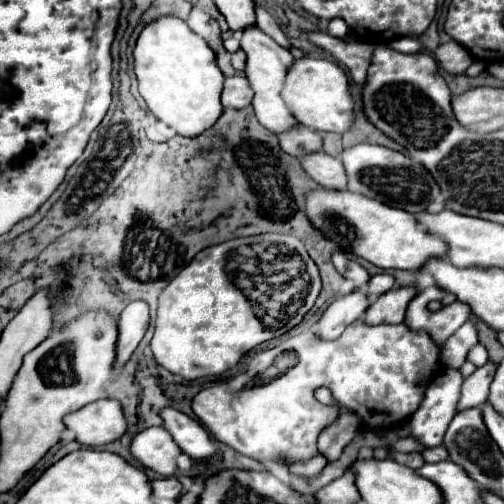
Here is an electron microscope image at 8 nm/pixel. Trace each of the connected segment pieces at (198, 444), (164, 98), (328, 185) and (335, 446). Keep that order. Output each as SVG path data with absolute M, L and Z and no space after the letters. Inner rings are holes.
M164 409L160 415L164 419L164 427L172 433L178 447L192 459L202 461L216 453L214 441L202 423L176 409Z
M160 17L158 21L154 21L142 29L136 49L134 49L134 73L140 83L138 85L140 95L144 97L148 109L156 115L156 119L160 119L162 123L172 127L182 137L192 139L192 137L202 135L224 113L224 107L220 101L224 77L216 65L216 57L214 57L212 49L202 41L202 37L192 33L188 29L188 25L178 17Z
M310 153L300 159L304 163L304 171L322 185L328 191L342 191L346 189L346 171L344 163L336 157L330 157L326 153Z
M342 409L338 423L332 423L332 427L320 433L320 439L318 439L320 453L328 461L336 461L342 455L342 449L356 437L360 428L361 421L358 421L358 417L352 411Z

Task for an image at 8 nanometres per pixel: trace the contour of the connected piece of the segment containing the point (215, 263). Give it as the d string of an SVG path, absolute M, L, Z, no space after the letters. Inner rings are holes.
M228 241L202 249L160 293L152 353L158 365L188 381L220 375L232 369L252 347L284 333L282 329L275 334L264 331L264 325L252 315L248 299L228 283L224 259L228 259Z

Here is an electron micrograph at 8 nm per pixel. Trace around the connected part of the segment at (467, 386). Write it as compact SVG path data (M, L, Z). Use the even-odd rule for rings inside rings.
M488 361L484 367L476 369L468 379L464 379L460 411L468 407L480 407L484 401L488 401L488 387L492 383L494 371L496 371L496 363Z

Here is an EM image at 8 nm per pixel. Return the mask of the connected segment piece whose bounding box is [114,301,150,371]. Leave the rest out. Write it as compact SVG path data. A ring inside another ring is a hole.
M134 301L122 311L118 321L118 341L116 341L116 361L114 361L116 371L120 371L126 365L130 355L142 341L148 321L150 315L148 315L148 305L144 301Z

